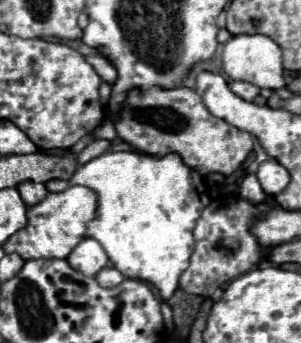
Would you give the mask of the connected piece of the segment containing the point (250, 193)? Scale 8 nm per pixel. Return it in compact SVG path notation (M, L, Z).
M249 174L243 182L241 182L241 188L239 188L239 196L251 204L261 204L267 200L267 194L263 192L259 180L255 174Z

